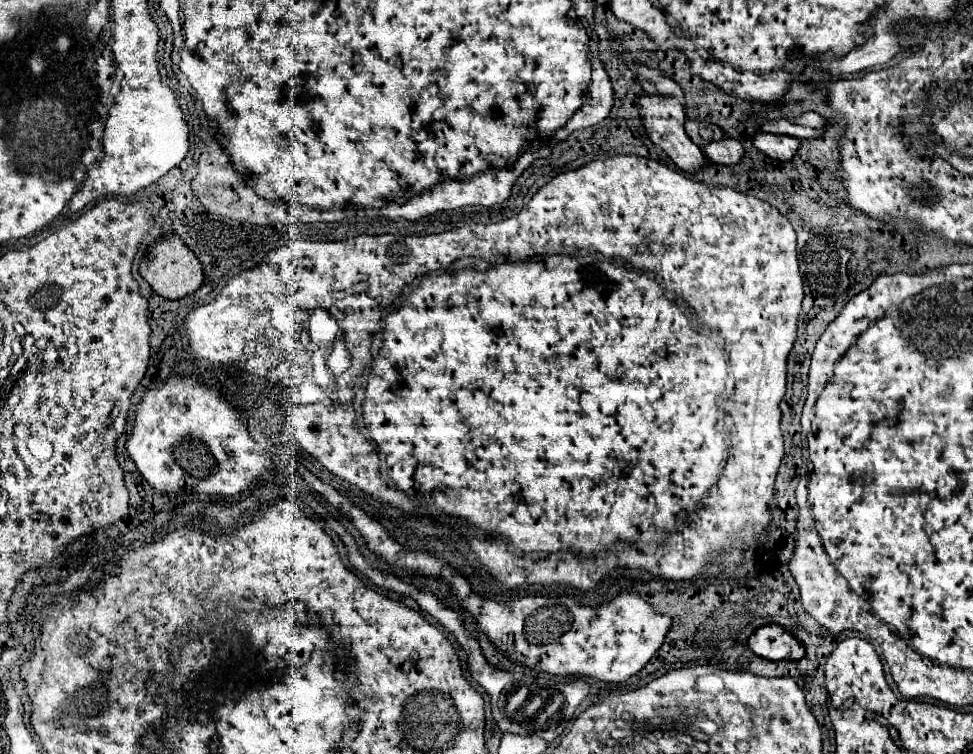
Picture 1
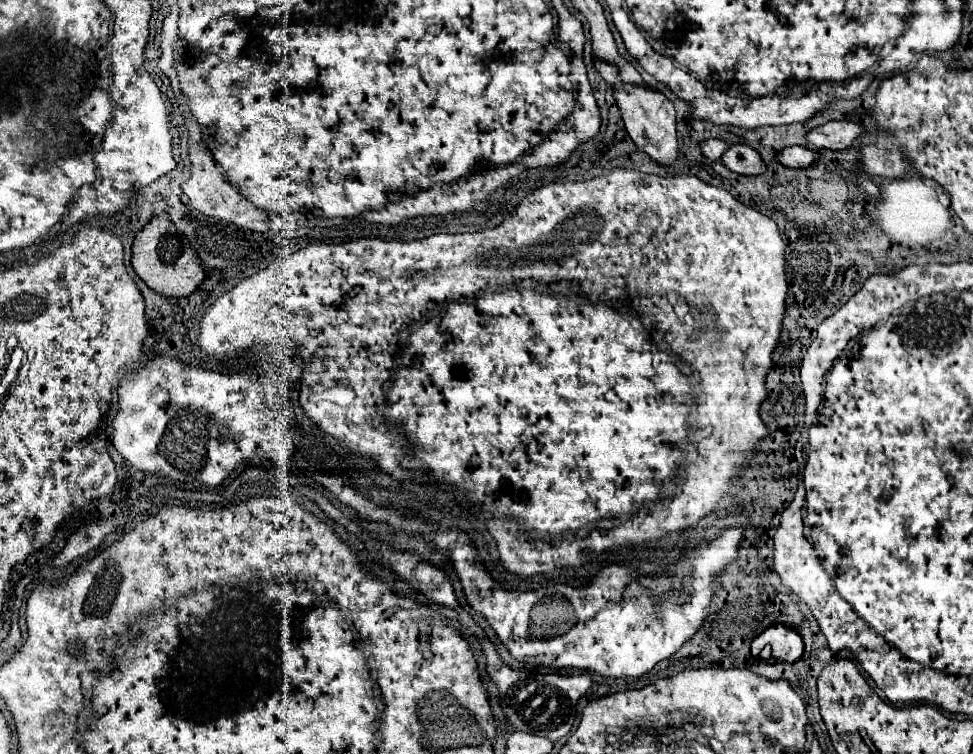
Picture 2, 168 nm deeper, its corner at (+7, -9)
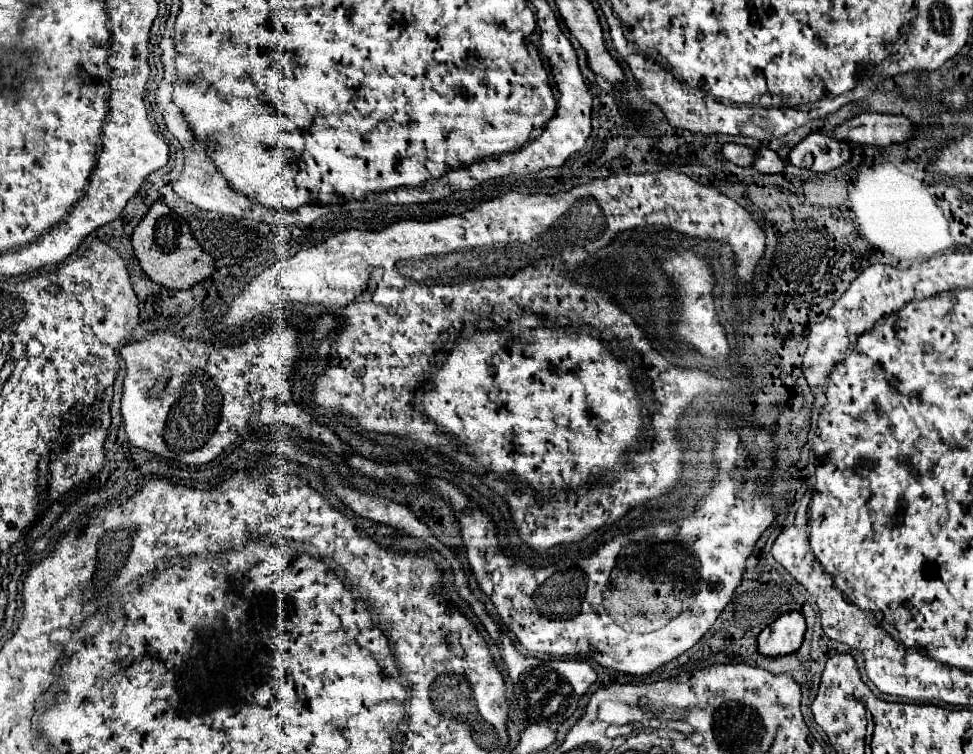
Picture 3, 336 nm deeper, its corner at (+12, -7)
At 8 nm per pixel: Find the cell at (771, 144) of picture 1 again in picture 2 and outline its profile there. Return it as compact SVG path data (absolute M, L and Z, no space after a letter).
M789 146L777 154L779 162L787 168L809 168L819 160L819 150L817 148L807 148L807 146Z

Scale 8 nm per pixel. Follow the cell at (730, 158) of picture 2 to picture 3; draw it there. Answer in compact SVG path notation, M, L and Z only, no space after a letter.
M762 148L756 152L752 168L756 168L758 172L764 172L764 174L776 174L776 172L782 172L784 162L778 158L778 154L774 150Z

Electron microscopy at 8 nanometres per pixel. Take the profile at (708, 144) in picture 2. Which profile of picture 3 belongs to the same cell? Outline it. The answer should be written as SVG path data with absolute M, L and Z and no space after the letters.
M724 144L722 146L722 156L726 160L730 160L732 164L750 166L752 160L754 160L754 150L746 148L746 146L740 146L740 144Z

